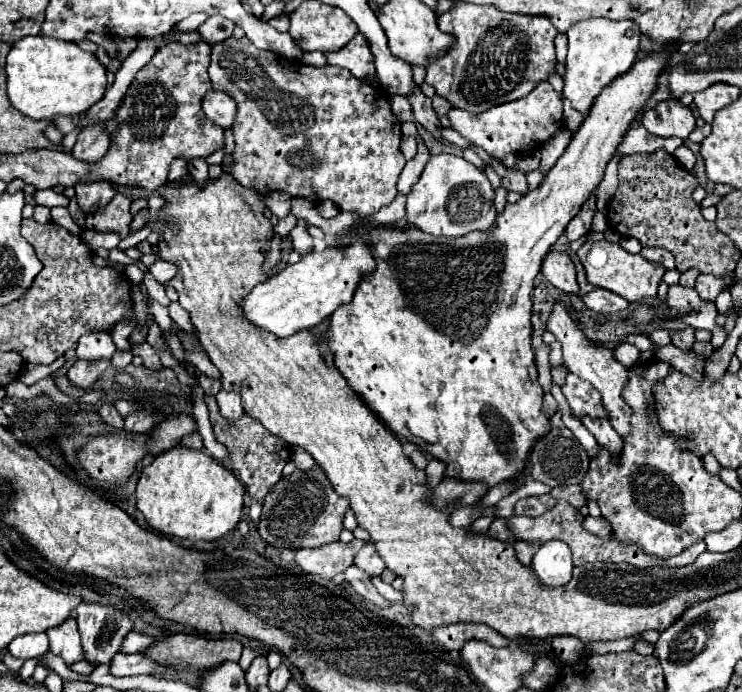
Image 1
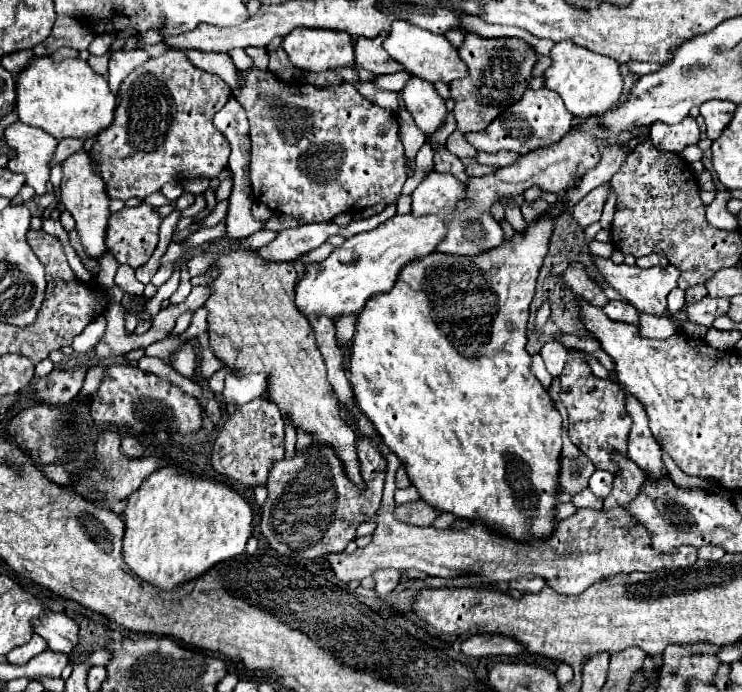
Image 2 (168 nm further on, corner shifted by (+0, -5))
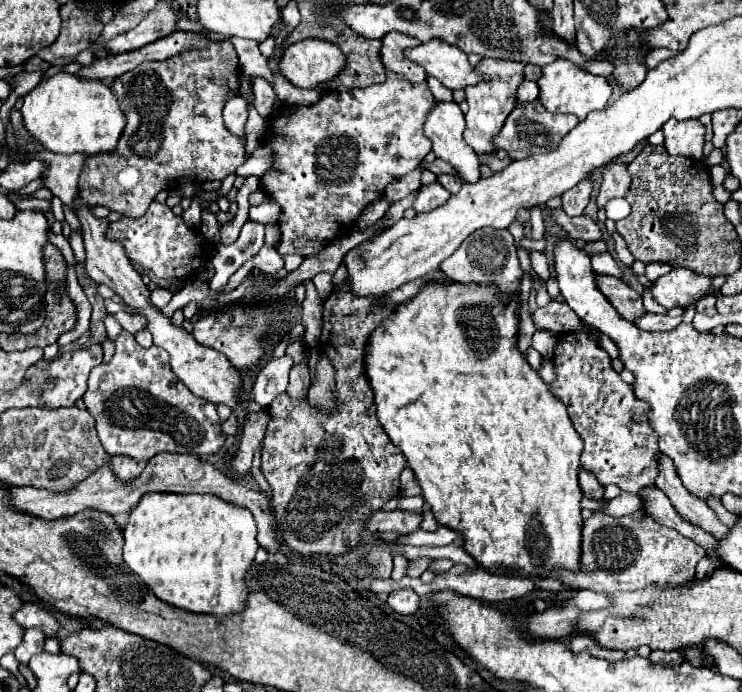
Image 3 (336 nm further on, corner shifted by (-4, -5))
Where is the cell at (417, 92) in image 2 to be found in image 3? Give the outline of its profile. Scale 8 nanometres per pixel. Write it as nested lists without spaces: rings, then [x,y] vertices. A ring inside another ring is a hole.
[[[435,101],[423,127],[427,139],[433,143],[433,153],[451,163],[463,181],[473,183],[479,179],[479,159],[477,153],[465,143],[463,129],[463,113],[453,101]]]

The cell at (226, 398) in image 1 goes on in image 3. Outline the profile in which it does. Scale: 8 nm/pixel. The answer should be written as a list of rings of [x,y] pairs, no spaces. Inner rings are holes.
[[[279,357],[257,371],[253,383],[253,397],[261,407],[269,407],[277,395],[285,393],[291,367],[293,361],[289,357]]]

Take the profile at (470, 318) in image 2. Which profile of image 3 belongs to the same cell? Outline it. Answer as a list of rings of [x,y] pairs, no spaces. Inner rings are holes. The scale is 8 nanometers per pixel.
[[[435,279],[435,281],[427,281],[425,285],[421,285],[419,293],[409,299],[407,303],[403,305],[397,305],[397,311],[393,311],[387,319],[381,321],[381,325],[371,333],[369,337],[369,343],[367,343],[367,355],[365,355],[365,375],[367,375],[367,381],[371,385],[371,391],[373,391],[373,397],[375,397],[375,407],[377,407],[377,419],[379,423],[383,425],[385,433],[389,435],[389,439],[393,441],[393,445],[397,445],[401,449],[401,453],[405,455],[405,461],[407,465],[413,469],[415,477],[417,477],[417,483],[423,491],[423,499],[425,503],[431,507],[433,515],[437,517],[437,521],[441,525],[447,525],[451,529],[457,529],[463,533],[465,537],[465,551],[481,565],[485,567],[487,571],[491,573],[503,573],[503,571],[521,571],[525,575],[539,575],[539,577],[549,577],[553,575],[555,569],[571,569],[571,571],[577,571],[579,569],[579,553],[581,553],[581,525],[583,525],[583,519],[581,519],[581,507],[579,507],[579,501],[581,501],[581,489],[579,489],[579,483],[577,483],[577,471],[581,467],[579,463],[579,455],[581,455],[581,437],[577,435],[577,431],[573,429],[571,425],[571,419],[567,415],[567,409],[565,405],[549,391],[547,383],[539,377],[537,371],[531,369],[531,365],[527,363],[525,355],[517,349],[517,335],[519,335],[519,307],[521,307],[521,299],[517,299],[517,303],[497,303],[497,295],[493,295],[493,291],[497,291],[497,287],[465,287],[465,283],[449,283],[449,281],[441,281],[441,279]]]

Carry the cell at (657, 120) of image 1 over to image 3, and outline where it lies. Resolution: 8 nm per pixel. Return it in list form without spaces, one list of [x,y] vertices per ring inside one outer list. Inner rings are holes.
[[[669,119],[663,125],[663,133],[665,133],[665,149],[669,155],[681,155],[691,159],[703,157],[705,127],[699,119],[689,121]]]

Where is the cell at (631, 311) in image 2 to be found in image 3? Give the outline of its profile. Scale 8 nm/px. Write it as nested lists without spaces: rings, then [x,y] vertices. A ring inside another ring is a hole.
[[[643,313],[633,321],[643,331],[671,331],[681,323],[681,317],[673,319],[669,315],[655,315],[655,313]]]

